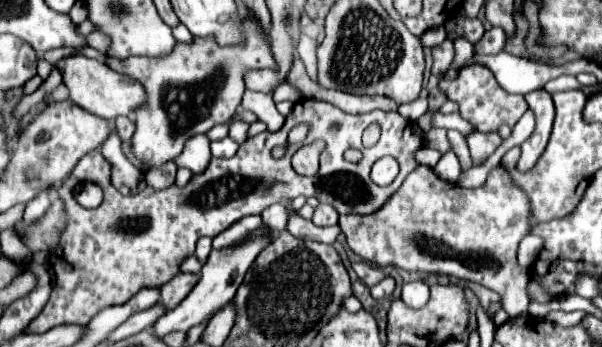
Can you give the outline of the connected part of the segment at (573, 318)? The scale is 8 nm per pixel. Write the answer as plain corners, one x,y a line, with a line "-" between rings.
550,311
546,315
546,319
558,323
558,325
574,325
578,323
586,313
584,311
572,311
572,313
564,313
564,311

